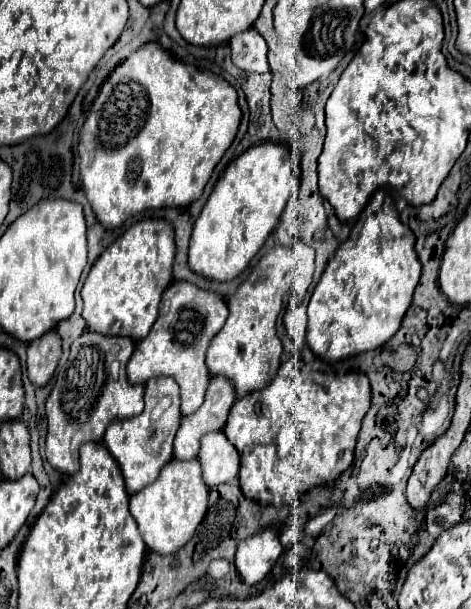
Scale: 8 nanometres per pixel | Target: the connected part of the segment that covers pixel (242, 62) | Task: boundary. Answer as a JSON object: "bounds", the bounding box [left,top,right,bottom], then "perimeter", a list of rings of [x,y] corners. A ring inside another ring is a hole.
{"bounds":[230,29,270,73],"perimeter":[[[246,29],[230,39],[232,47],[232,63],[242,71],[252,73],[268,73],[270,65],[266,59],[266,41],[264,37],[254,29]]]}

